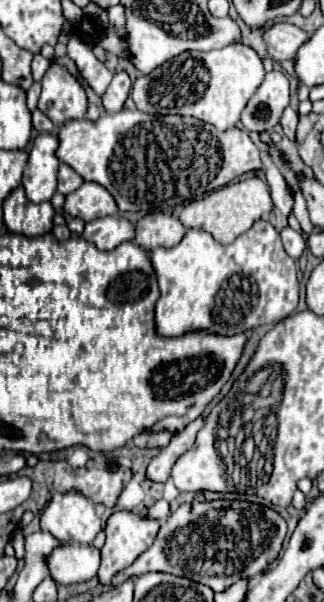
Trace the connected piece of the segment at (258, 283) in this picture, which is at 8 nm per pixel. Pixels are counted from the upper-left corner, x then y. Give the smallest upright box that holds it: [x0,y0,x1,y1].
[151,219,299,337]

